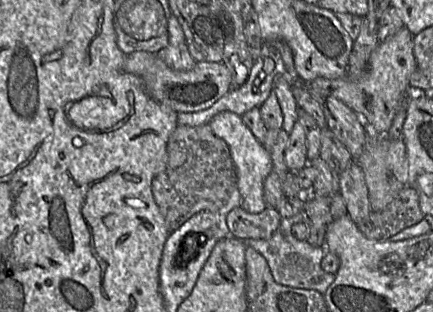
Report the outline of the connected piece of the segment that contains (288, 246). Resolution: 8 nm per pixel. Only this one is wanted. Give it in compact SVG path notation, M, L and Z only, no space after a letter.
M300 212L288 218L281 218L279 226L270 239L244 241L246 246L253 247L267 261L274 280L281 285L293 288L310 289L322 294L335 279L335 274L326 273L321 267L323 257L328 253L325 245L312 246L306 240L298 240L291 232L297 222L304 222L305 214Z

